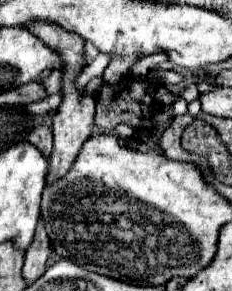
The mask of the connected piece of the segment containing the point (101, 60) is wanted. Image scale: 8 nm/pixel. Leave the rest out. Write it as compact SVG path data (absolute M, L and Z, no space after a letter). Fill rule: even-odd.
M100 53L92 63L88 63L88 65L84 67L84 71L80 71L80 75L76 77L76 89L84 89L84 85L88 85L88 81L90 81L90 79L100 77L100 75L102 75L102 71L106 69L108 61L110 61L110 59L108 59L108 55Z

